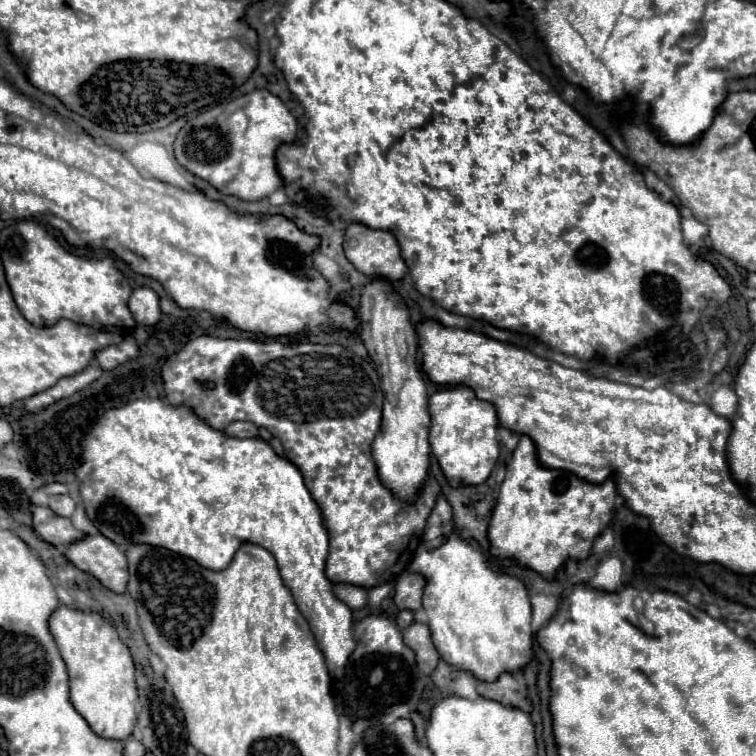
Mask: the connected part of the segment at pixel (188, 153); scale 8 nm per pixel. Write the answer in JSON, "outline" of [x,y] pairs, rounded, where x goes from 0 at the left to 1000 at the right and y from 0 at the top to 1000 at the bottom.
{"outline":[[[340,118],[303,136],[292,136],[258,157],[253,157],[234,179],[234,213],[261,234],[276,239],[298,258],[311,258],[321,266],[343,266],[374,247],[374,237],[366,226],[364,200],[372,189],[388,189],[396,181],[396,163],[385,144],[353,118]]]}

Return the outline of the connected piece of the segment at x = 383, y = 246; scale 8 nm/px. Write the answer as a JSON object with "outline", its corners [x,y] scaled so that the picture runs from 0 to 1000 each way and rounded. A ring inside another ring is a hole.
{"outline":[[[462,295],[454,329],[472,358],[488,366],[501,364],[507,369],[525,372],[538,361],[525,316],[515,306],[491,303],[478,295]]]}

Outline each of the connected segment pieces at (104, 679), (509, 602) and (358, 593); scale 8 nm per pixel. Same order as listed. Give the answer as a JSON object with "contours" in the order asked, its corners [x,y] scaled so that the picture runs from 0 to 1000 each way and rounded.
{"contours":[[[[78,800],[70,808],[65,832],[91,888],[97,935],[110,946],[128,972],[152,980],[168,980],[176,972],[176,962],[181,956],[179,880],[168,853],[131,813],[110,811],[89,800]]],[[[599,702],[591,710],[591,716],[575,729],[565,729],[560,721],[554,721],[544,753],[565,763],[560,784],[560,806],[565,811],[565,824],[573,840],[573,851],[591,880],[597,880],[599,885],[618,888],[634,901],[649,903],[663,890],[681,890],[702,877],[708,861],[705,861],[705,832],[702,832],[702,798],[697,779],[684,763],[655,758],[644,747],[642,734],[628,716],[615,716],[607,710],[607,705]]],[[[448,771],[448,774],[443,774],[443,784],[454,795],[459,795],[459,800],[464,806],[478,806],[488,795],[488,782],[480,779],[480,776],[467,776],[467,774],[451,774]]]]}

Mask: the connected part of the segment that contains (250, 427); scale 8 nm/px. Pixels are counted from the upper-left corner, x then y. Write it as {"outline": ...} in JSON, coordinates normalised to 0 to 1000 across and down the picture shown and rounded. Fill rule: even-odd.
{"outline":[[[308,557],[303,565],[298,565],[295,570],[300,578],[340,578],[340,565],[329,557]]]}

